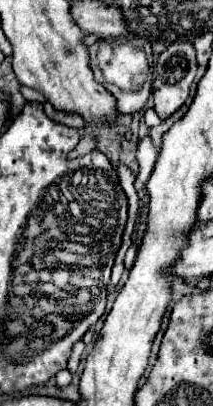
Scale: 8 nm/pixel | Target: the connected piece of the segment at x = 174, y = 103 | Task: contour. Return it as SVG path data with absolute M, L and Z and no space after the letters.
M173 41L159 55L155 69L153 109L161 119L167 119L189 97L189 89L197 73L193 45Z

